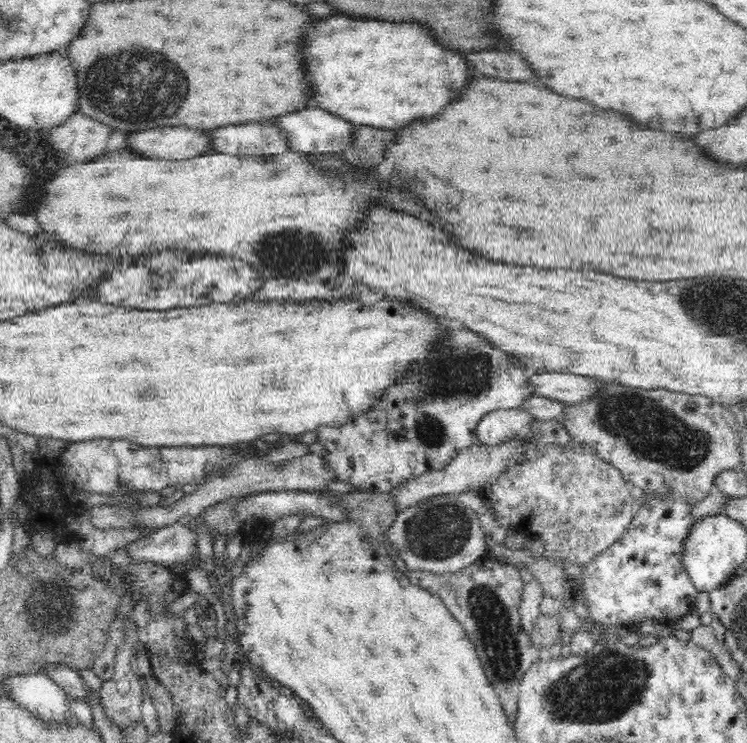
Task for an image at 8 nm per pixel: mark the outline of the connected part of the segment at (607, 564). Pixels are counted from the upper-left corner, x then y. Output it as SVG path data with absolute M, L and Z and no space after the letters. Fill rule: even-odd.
M665 485L660 492L645 493L639 511L633 516L632 522L615 544L604 552L596 554L580 568L577 578L571 579L572 586L576 583L574 593L582 594L590 612L590 618L581 619L581 631L593 632L595 641L604 634L614 635L618 629L633 630L642 620L656 620L661 624L674 628L674 624L693 611L694 602L699 591L683 562L684 545L693 524L698 518L692 514L695 501L682 497L670 485Z

